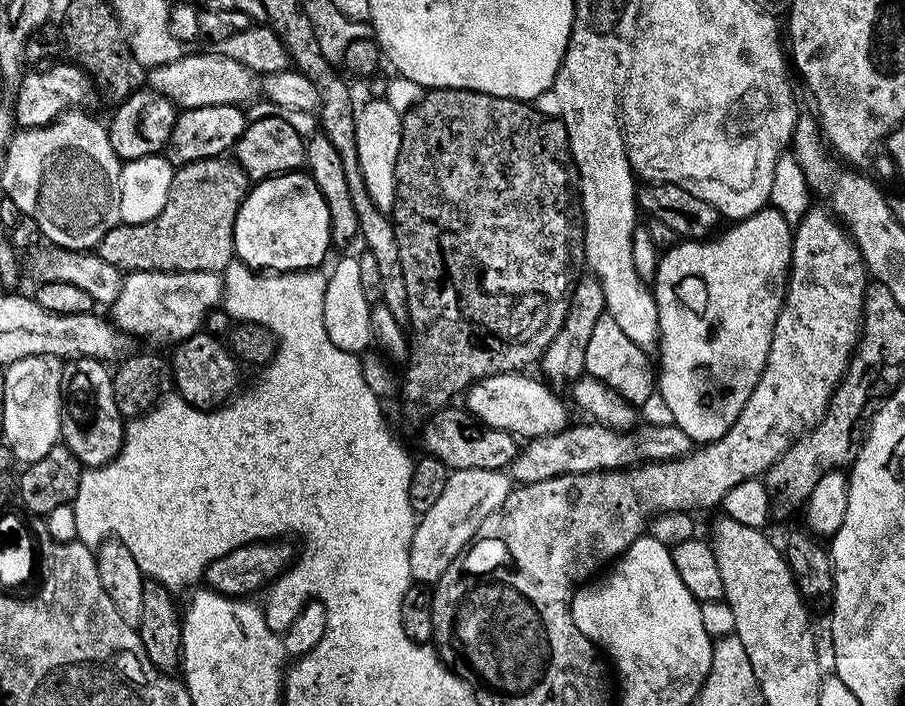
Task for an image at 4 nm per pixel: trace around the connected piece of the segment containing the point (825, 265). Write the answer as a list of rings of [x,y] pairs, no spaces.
[[[809,211],[795,225],[792,233],[792,267],[788,270],[786,291],[772,331],[766,366],[746,406],[742,406],[742,414],[738,414],[734,426],[730,426],[730,430],[720,440],[697,447],[680,459],[665,459],[663,462],[643,465],[644,472],[650,474],[650,485],[654,489],[652,504],[661,513],[696,512],[707,506],[708,496],[712,496],[716,506],[723,505],[726,494],[730,494],[734,486],[763,477],[777,459],[776,416],[780,416],[782,423],[788,424],[789,441],[798,439],[801,433],[814,427],[824,416],[828,400],[836,384],[843,378],[860,338],[866,285],[864,259],[860,257],[856,243],[827,211],[824,212]]]

